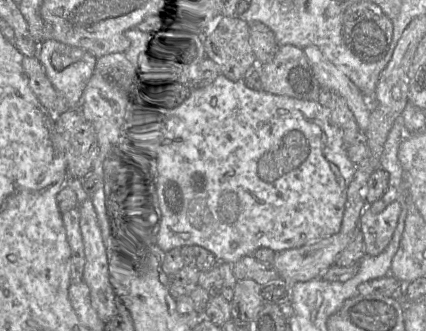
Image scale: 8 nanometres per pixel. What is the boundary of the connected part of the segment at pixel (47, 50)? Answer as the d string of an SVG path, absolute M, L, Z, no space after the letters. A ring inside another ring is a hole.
M43 40L38 47L38 60L44 66L47 77L65 101L67 108L80 107L86 84L94 73L97 59L95 55L84 49L69 46L56 40ZM53 53L69 56L73 59L73 63L59 71L51 63Z

